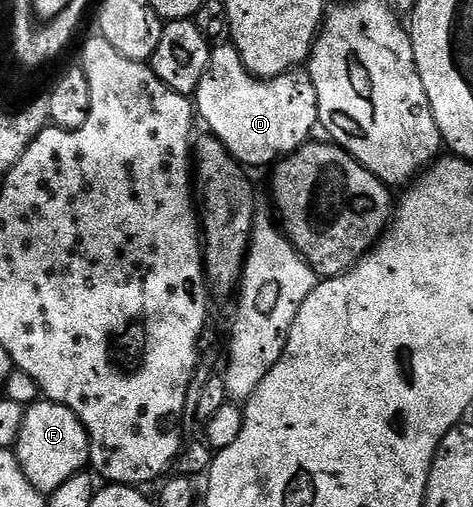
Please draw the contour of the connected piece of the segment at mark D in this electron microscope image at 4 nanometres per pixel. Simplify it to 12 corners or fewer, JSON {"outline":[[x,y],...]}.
{"outline":[[211,49],[192,98],[201,125],[246,168],[311,141],[316,88],[305,69],[246,71]]}

